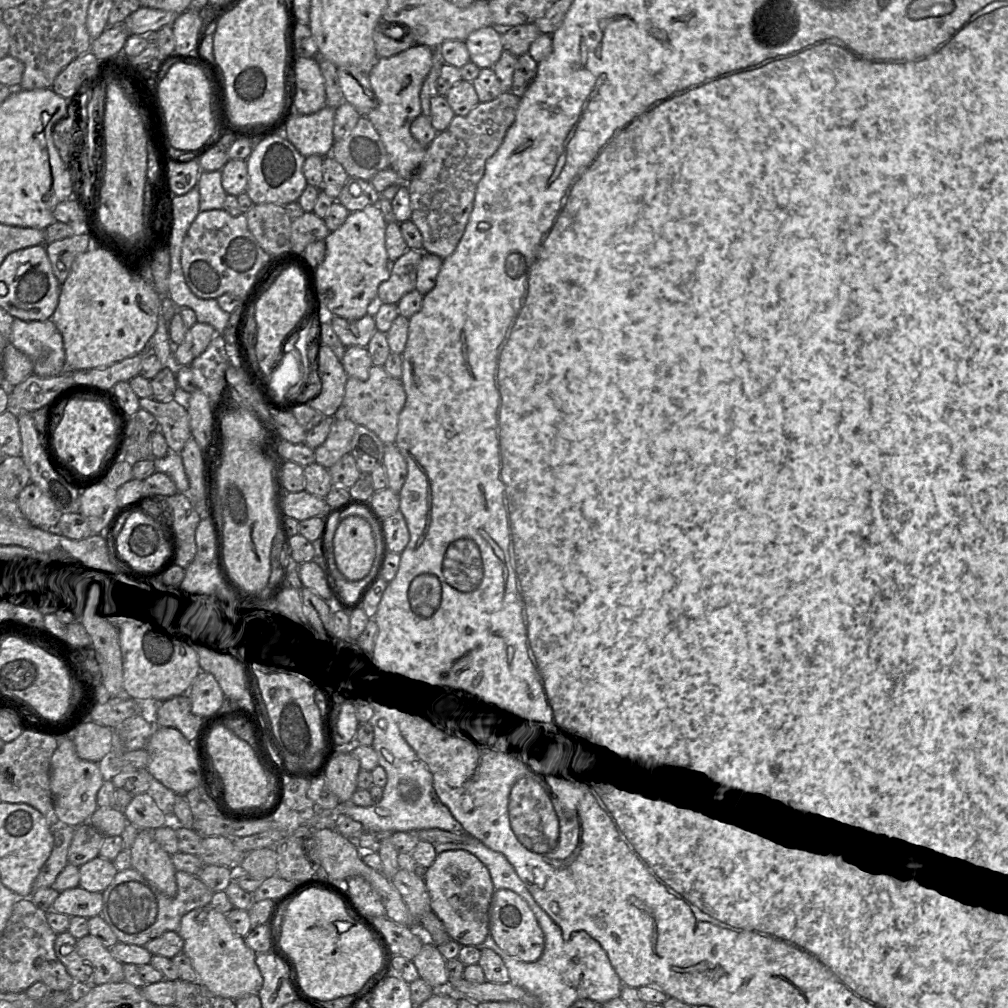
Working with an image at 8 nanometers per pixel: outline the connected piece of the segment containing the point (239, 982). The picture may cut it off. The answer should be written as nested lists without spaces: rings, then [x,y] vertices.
[[[209,905],[185,914],[178,929],[184,940],[183,953],[188,956],[198,975],[198,981],[215,995],[234,1001],[251,994],[258,994],[263,977],[256,964],[256,953],[249,948],[244,937],[238,935],[223,914]]]

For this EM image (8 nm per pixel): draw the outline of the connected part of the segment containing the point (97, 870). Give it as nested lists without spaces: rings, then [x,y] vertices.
[[[97,856],[79,867],[79,887],[89,892],[102,893],[117,872],[112,861]]]

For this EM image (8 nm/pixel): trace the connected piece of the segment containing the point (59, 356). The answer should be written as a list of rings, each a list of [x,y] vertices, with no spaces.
[[[14,318],[8,343],[26,354],[39,377],[60,375],[66,369],[63,338],[51,319],[24,321]]]

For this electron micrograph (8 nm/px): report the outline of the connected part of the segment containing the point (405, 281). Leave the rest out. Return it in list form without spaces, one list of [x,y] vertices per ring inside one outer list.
[[[408,249],[397,261],[391,264],[391,275],[378,287],[377,301],[384,304],[397,304],[402,297],[416,289],[417,269],[424,250]]]

